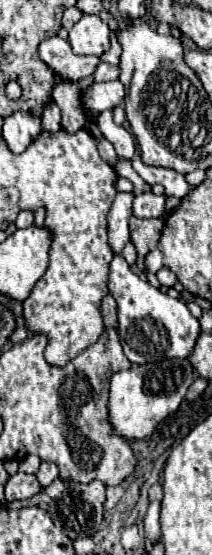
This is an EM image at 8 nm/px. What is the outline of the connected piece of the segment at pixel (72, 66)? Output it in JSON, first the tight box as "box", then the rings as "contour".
{"box":[39,37,101,81],"contour":[[[49,37],[39,43],[39,57],[45,61],[57,75],[69,81],[79,81],[87,75],[93,75],[101,63],[95,55],[77,55],[73,53],[69,41],[61,37]]]}

